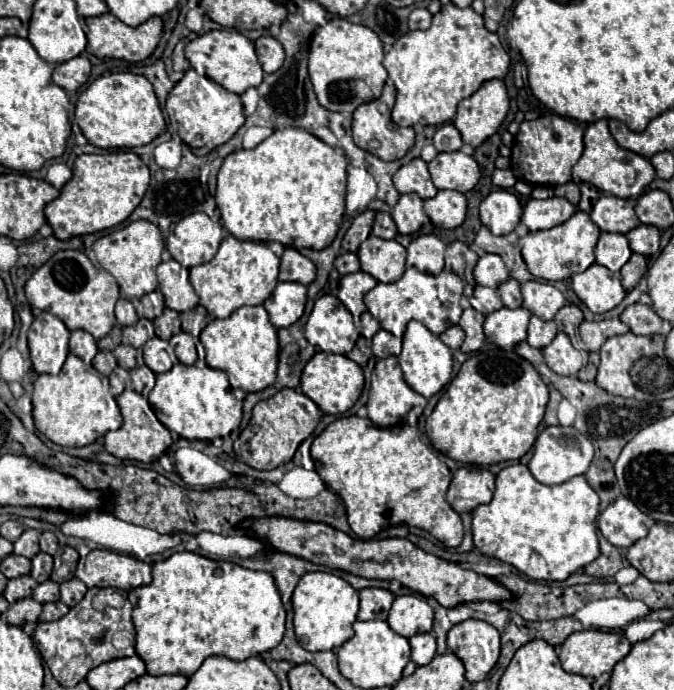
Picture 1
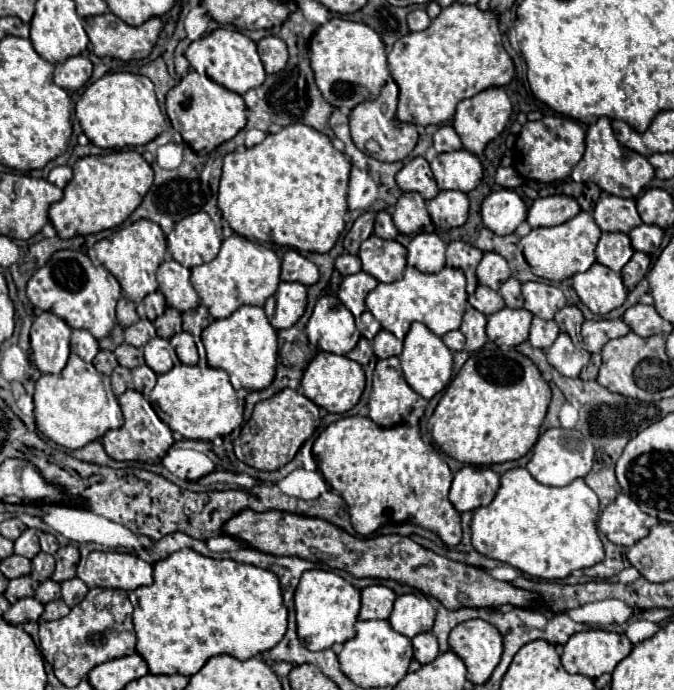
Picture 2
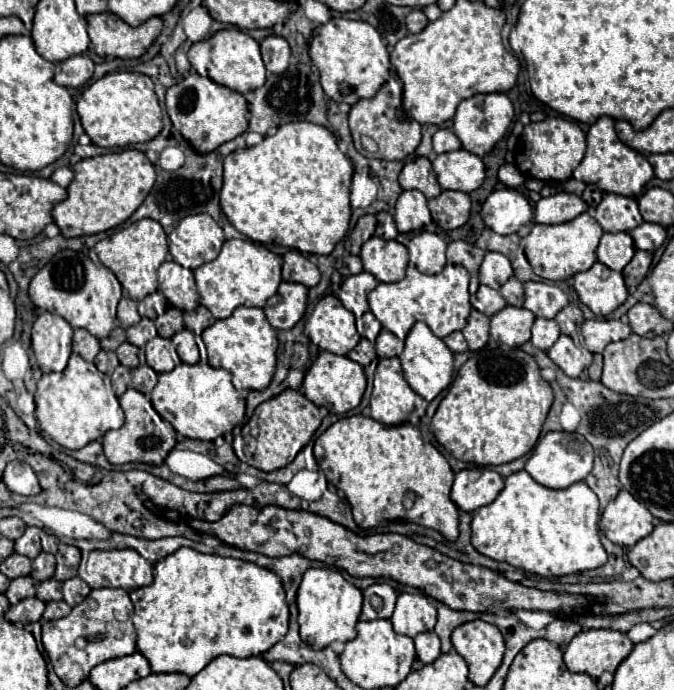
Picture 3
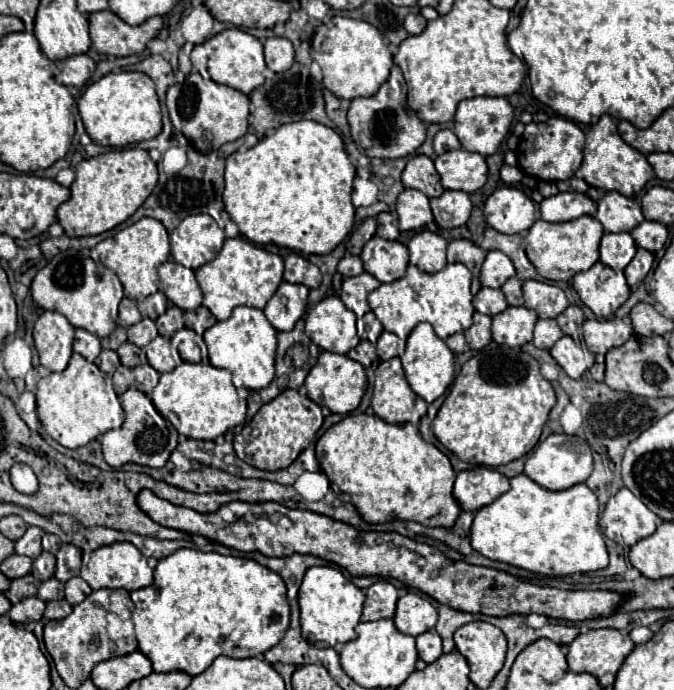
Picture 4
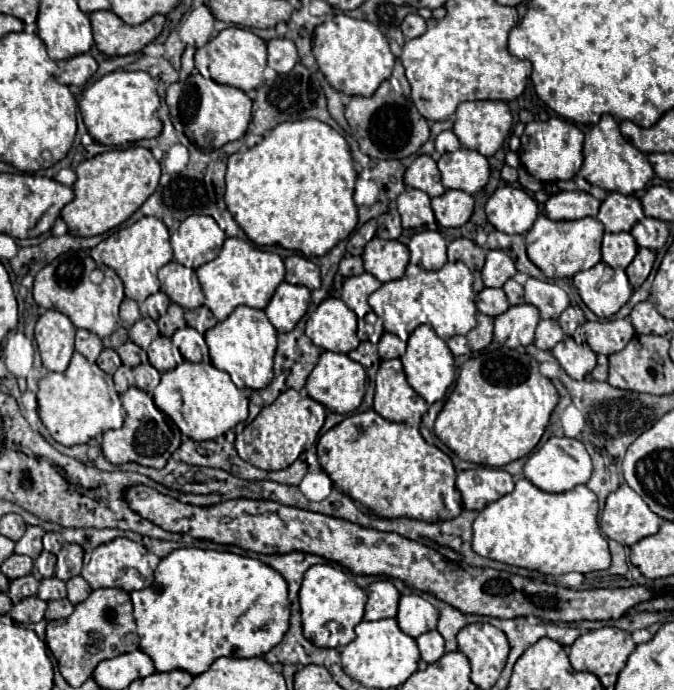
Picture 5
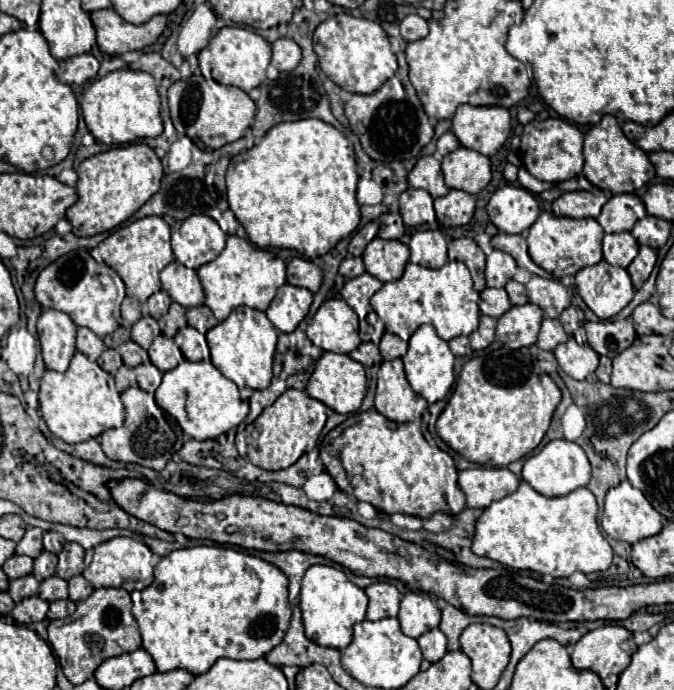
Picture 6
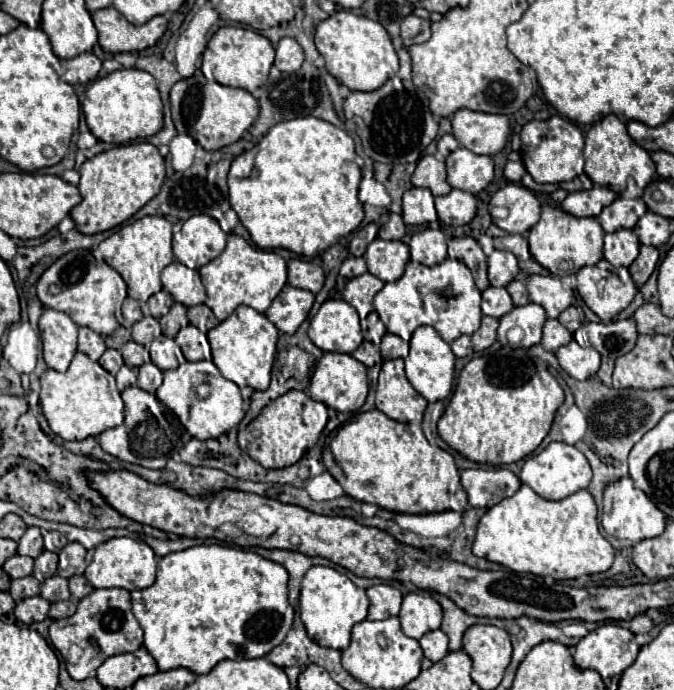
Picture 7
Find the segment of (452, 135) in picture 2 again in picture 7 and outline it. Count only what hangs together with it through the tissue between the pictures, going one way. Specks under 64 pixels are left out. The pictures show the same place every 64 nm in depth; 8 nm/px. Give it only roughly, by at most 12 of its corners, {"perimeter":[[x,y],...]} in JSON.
{"perimeter":[[452,134],[438,140],[442,156],[454,152],[460,144]]}

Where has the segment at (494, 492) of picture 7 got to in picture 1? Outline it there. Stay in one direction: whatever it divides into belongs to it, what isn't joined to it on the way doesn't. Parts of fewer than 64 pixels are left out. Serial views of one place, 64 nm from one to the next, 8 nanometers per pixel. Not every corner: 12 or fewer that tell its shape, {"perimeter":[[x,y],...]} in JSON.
{"perimeter":[[460,468],[448,504],[472,512],[494,496],[496,476],[484,468]]}

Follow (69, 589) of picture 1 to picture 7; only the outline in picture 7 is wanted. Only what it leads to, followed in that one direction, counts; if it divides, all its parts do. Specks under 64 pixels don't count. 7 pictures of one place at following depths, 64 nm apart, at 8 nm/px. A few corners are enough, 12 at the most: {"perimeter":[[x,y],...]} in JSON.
{"perimeter":[[84,576],[70,578],[72,598],[86,598],[94,586]]}

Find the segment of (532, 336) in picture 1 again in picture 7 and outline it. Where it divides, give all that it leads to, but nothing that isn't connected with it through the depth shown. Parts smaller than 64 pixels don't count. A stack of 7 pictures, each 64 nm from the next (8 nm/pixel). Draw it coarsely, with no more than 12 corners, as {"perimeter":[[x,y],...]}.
{"perimeter":[[546,320],[542,346],[556,352],[572,340],[572,334],[558,322]]}

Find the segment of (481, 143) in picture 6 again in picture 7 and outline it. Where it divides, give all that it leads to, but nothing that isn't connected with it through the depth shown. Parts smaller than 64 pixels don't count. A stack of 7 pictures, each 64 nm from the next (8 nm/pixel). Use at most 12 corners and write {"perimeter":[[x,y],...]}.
{"perimeter":[[462,108],[450,120],[460,146],[494,156],[506,146],[504,114]]}

